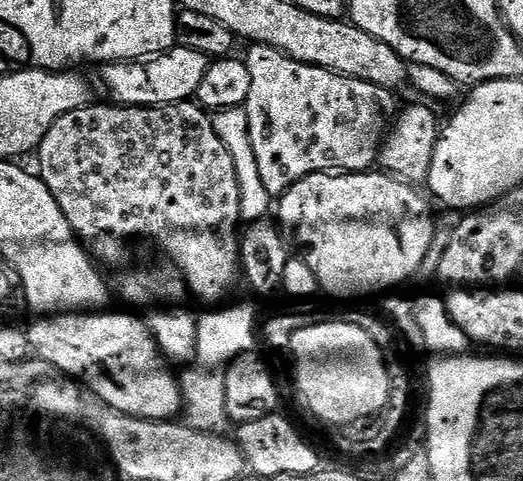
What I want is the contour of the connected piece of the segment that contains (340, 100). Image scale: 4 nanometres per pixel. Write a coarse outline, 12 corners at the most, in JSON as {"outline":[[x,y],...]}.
{"outline":[[266,44],[243,107],[273,198],[367,172],[391,124],[371,82]]}

